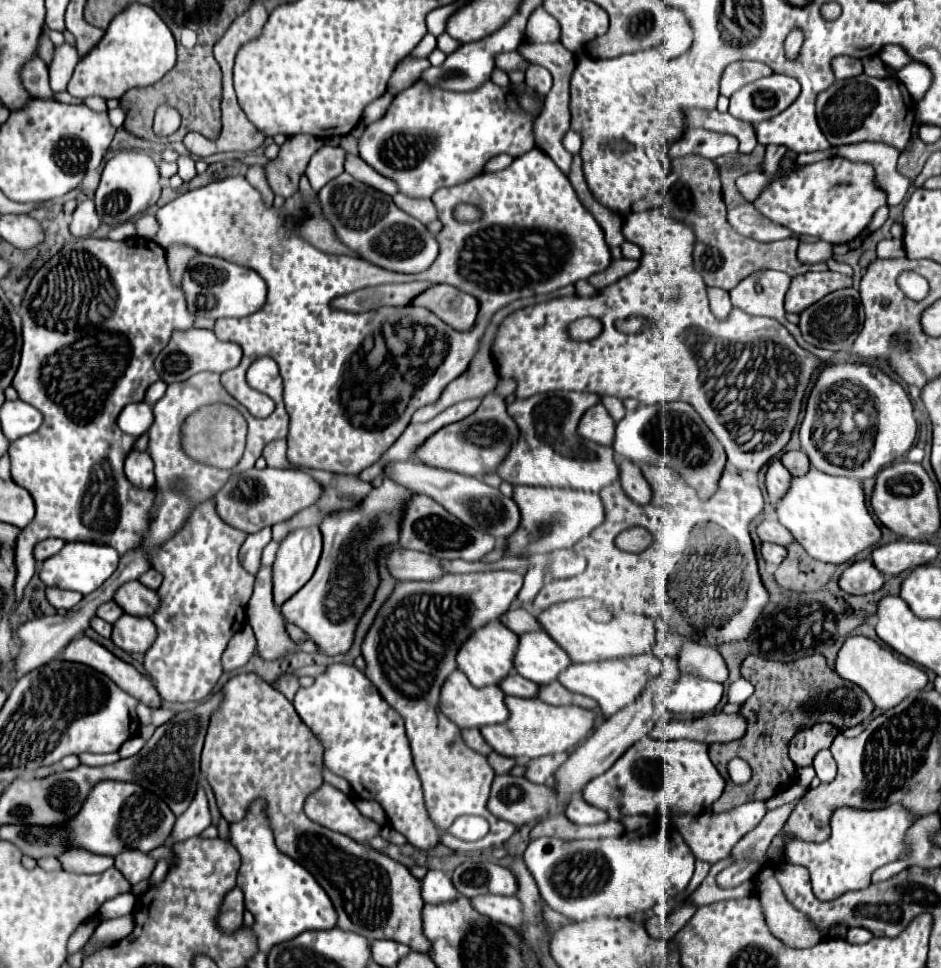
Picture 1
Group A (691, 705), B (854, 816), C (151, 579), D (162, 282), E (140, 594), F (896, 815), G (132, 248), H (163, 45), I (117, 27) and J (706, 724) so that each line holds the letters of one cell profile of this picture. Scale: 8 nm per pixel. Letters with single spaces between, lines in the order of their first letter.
A
B F
C
D G
E
H I
J

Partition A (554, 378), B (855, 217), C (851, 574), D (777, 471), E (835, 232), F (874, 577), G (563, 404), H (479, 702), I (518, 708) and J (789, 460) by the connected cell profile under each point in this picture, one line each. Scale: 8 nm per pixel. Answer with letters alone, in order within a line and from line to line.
A
B E
C F
D
G
H
I
J

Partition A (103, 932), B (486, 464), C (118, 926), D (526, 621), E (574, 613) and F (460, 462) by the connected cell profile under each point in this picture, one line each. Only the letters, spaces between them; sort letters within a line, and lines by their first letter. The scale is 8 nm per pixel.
A C
B F
D
E

